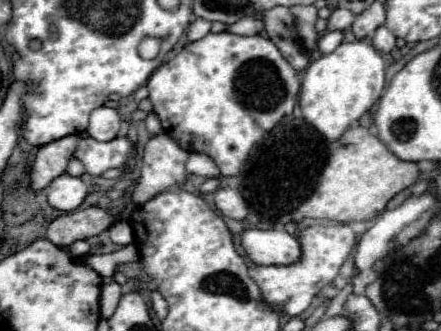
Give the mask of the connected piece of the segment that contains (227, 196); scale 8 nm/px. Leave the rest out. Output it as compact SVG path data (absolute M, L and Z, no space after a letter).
M223 187L215 191L215 207L223 217L231 219L245 219L247 217L247 203L239 195L239 191L231 187Z

